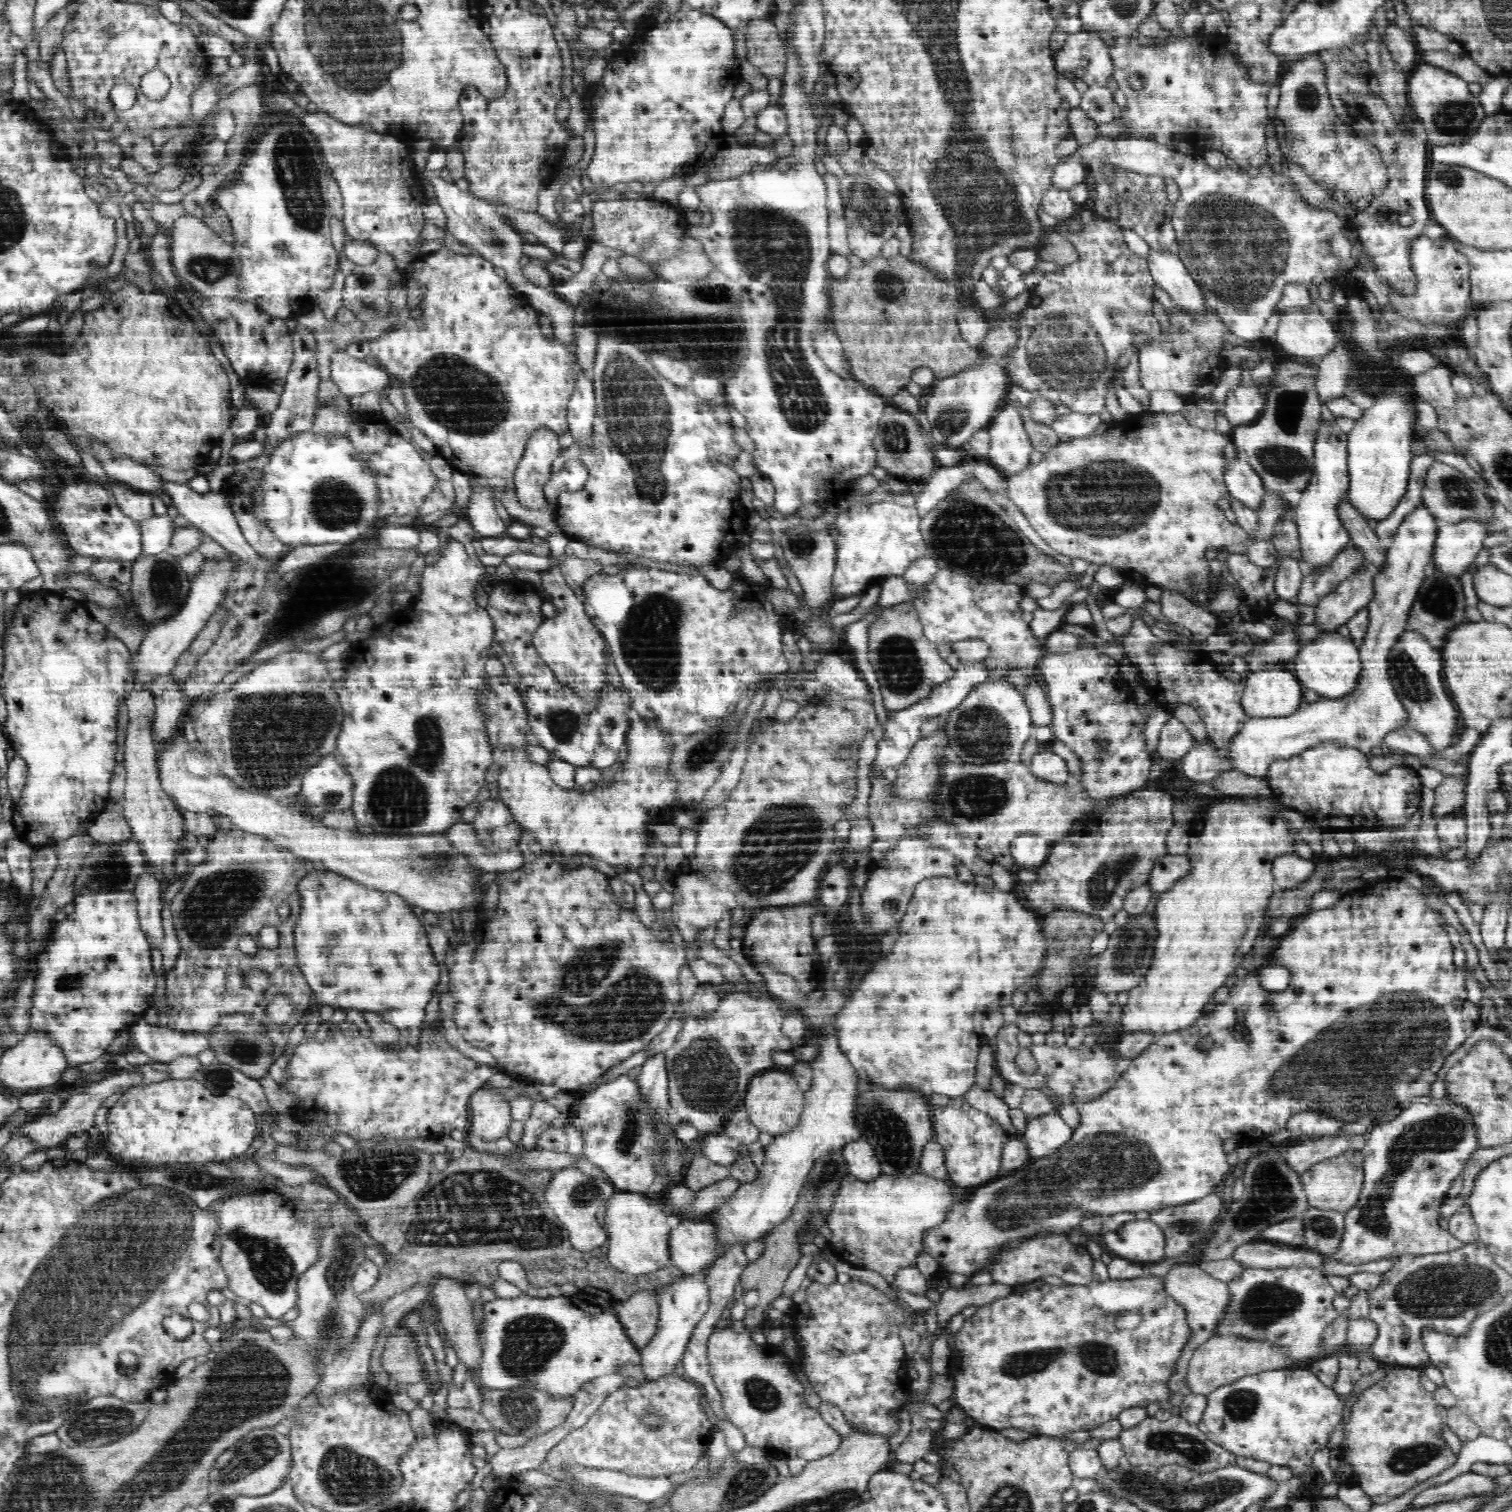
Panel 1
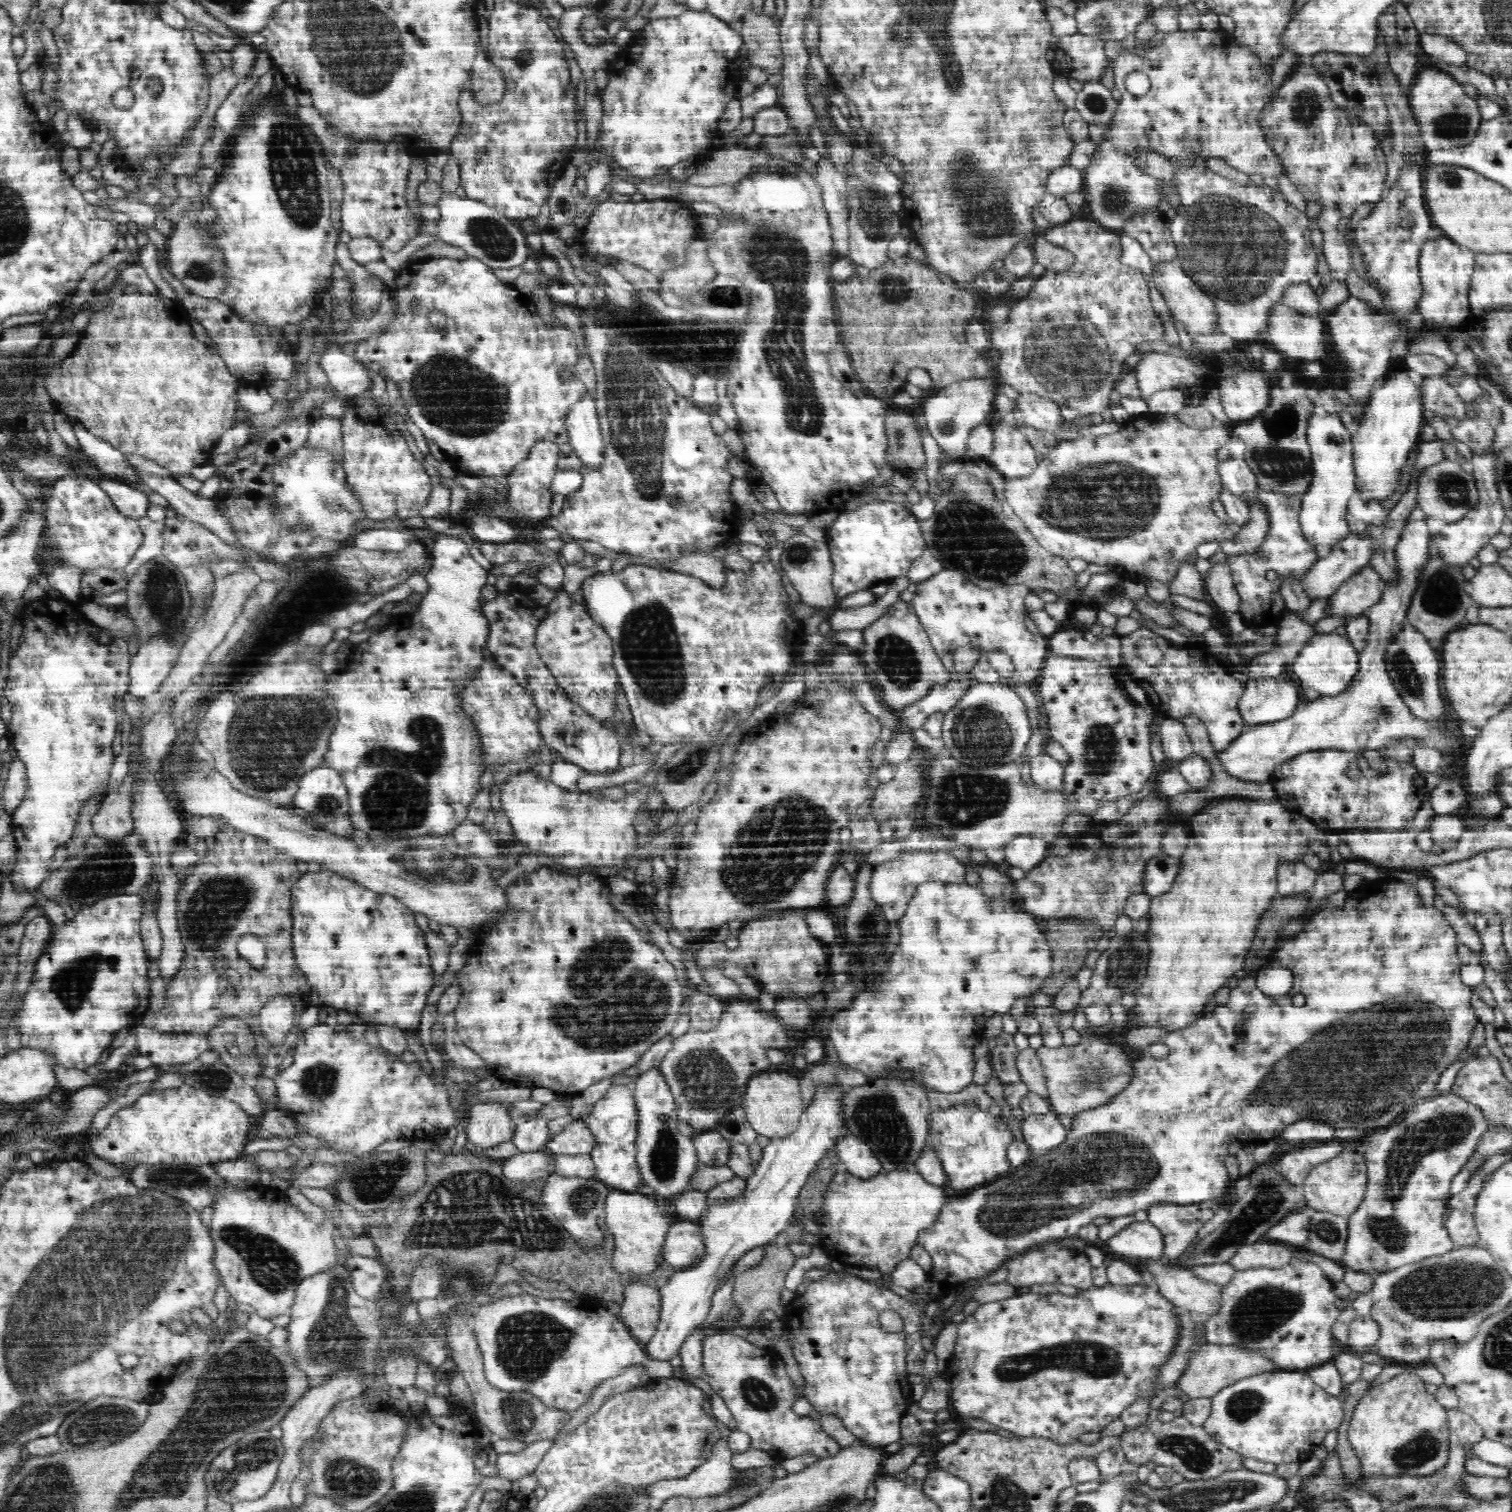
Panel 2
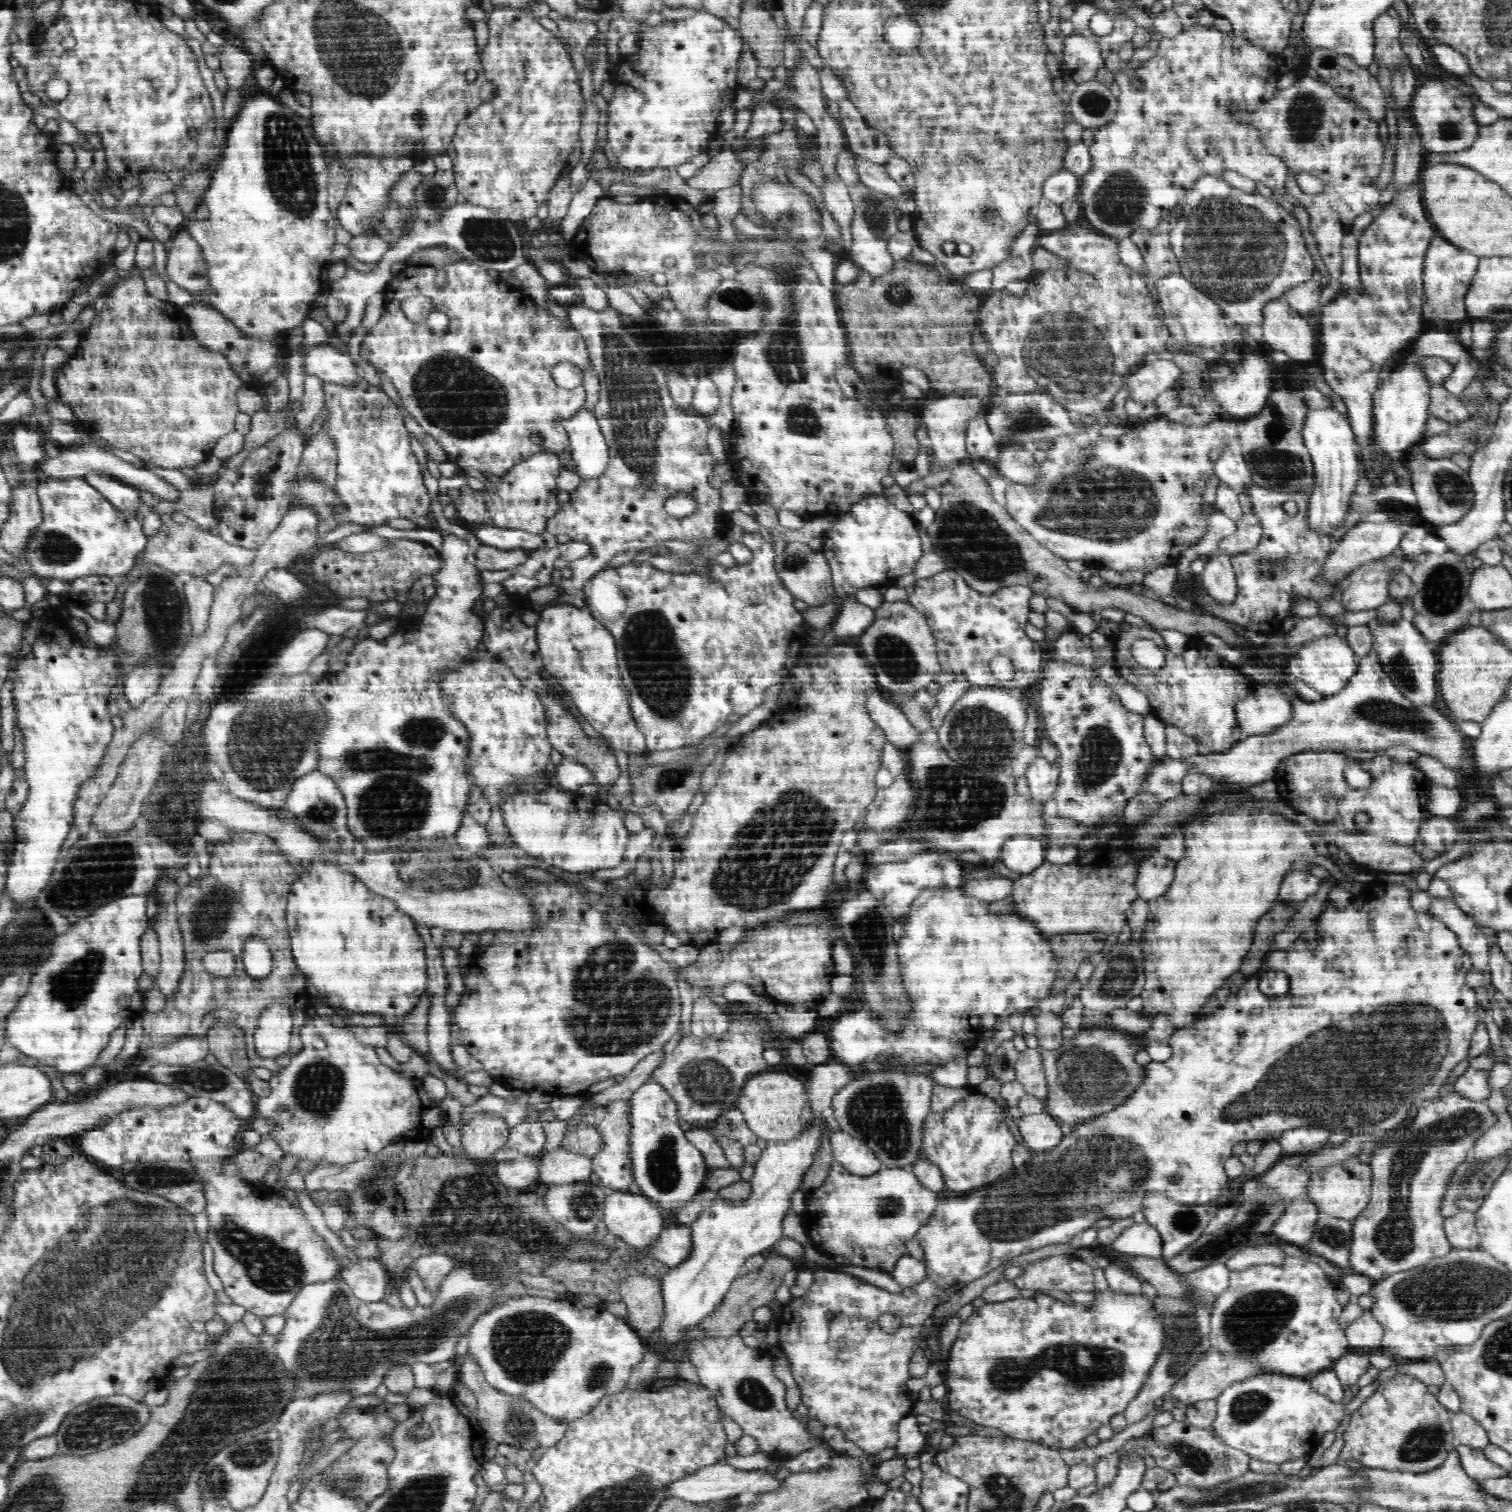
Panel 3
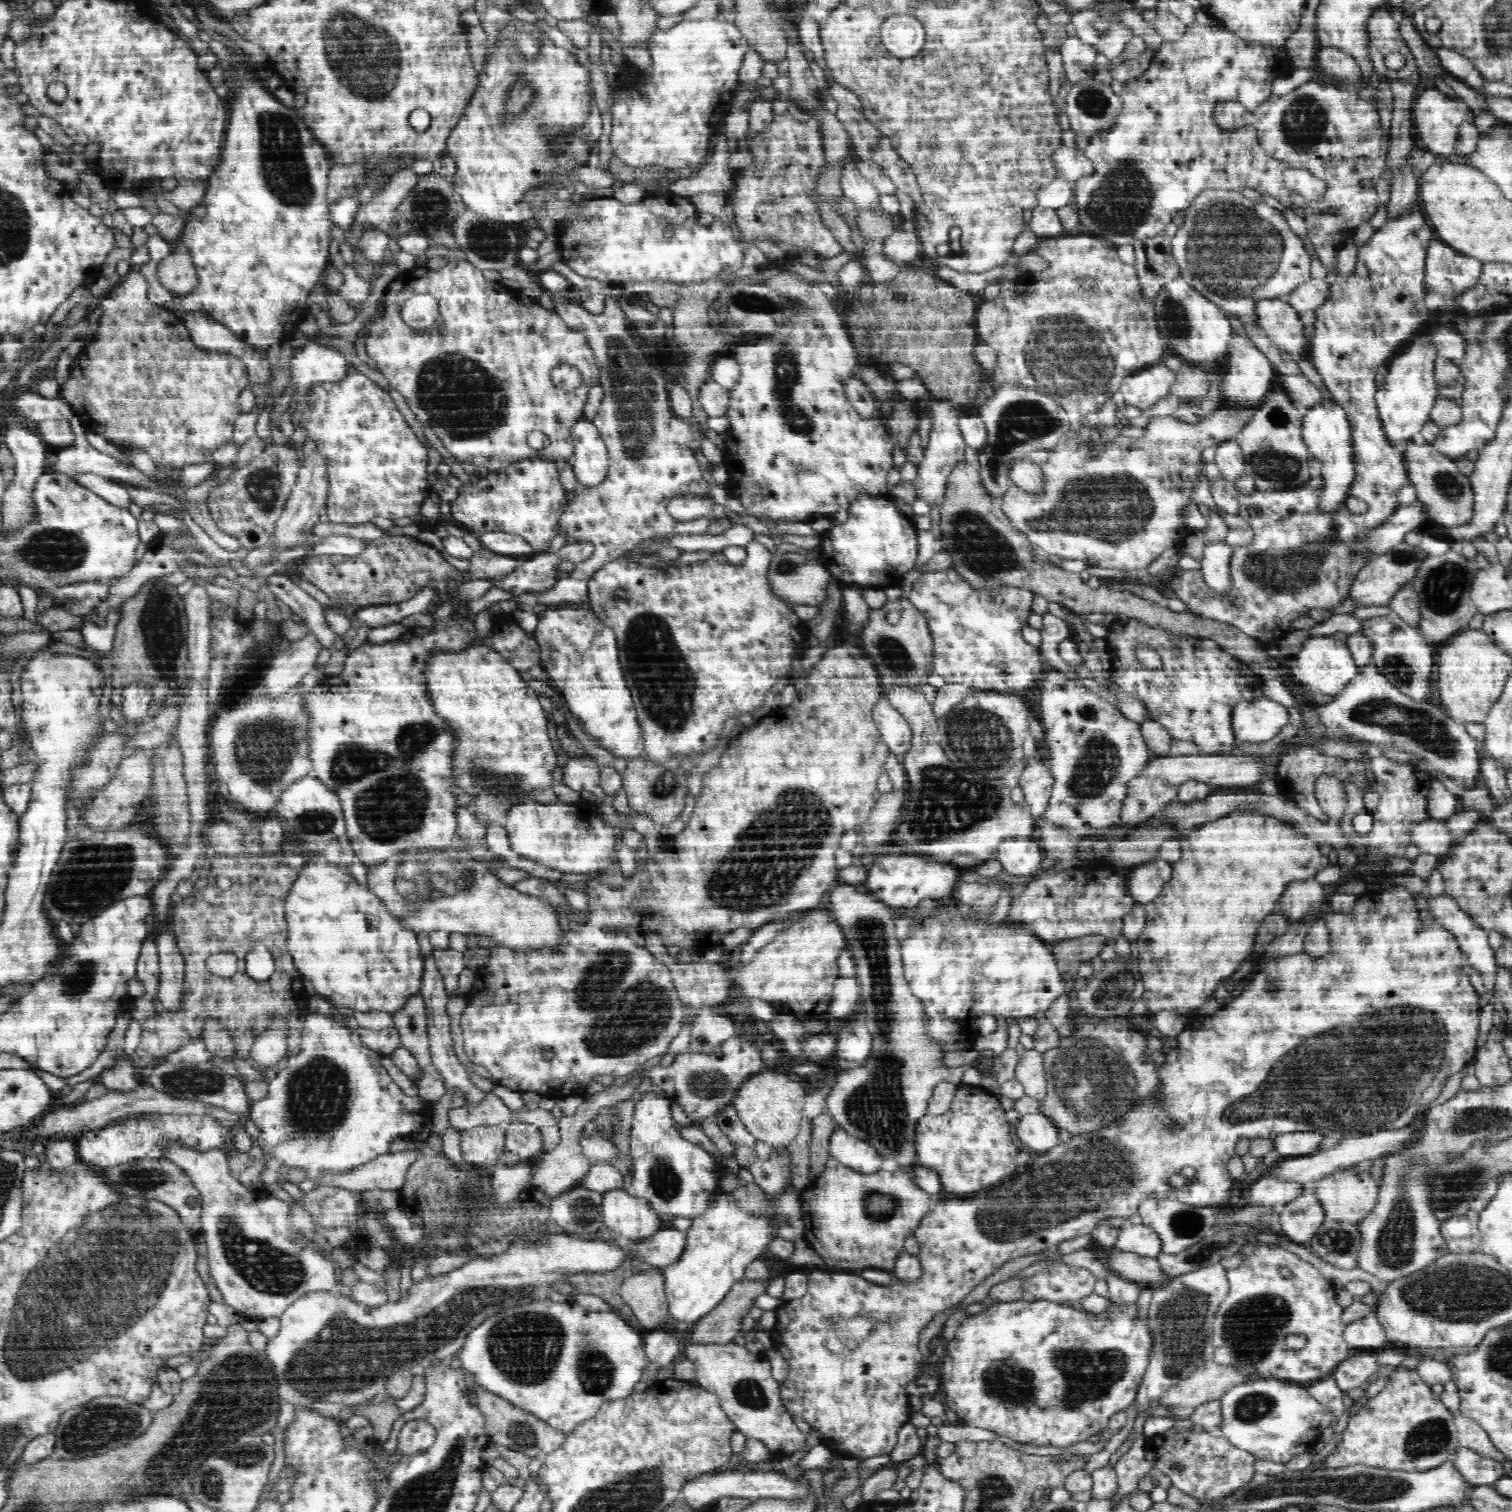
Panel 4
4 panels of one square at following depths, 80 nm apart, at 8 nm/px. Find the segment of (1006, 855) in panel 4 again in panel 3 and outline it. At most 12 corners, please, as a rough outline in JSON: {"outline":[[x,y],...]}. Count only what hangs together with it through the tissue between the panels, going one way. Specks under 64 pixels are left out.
{"outline":[[1038,836],[1006,841],[1000,859],[1008,870],[1030,874],[1045,862]]}

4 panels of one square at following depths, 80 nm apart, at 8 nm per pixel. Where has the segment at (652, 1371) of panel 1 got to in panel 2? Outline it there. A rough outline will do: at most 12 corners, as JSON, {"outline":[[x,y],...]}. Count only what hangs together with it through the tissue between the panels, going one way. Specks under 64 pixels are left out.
{"outline":[[822,1084],[740,1196],[707,1206],[706,1256],[661,1287],[644,1349],[670,1360],[744,1254],[786,1228],[817,1162],[849,1134]]}

